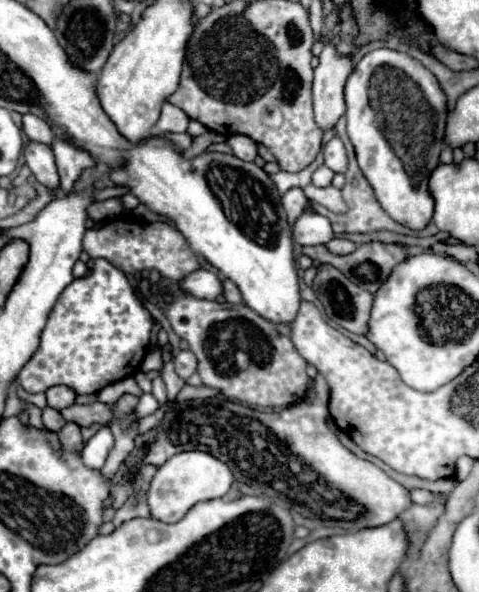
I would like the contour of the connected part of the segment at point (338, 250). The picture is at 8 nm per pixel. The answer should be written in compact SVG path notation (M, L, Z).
M333 239L333 241L327 241L325 247L327 247L331 253L335 253L335 255L347 255L347 253L351 253L357 245L351 243L349 239Z

